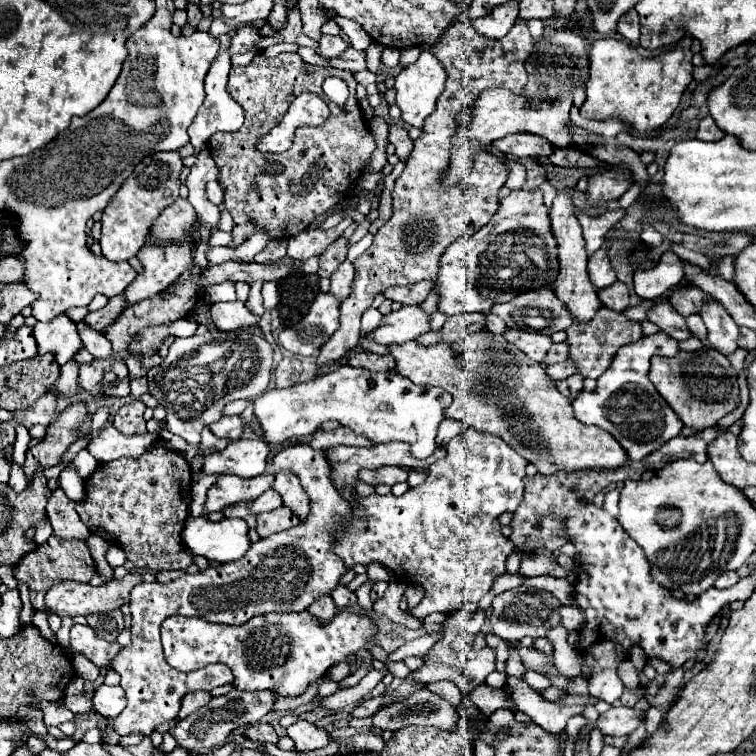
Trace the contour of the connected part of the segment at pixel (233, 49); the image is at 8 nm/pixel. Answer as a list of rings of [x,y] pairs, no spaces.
[[[242,26],[236,36],[232,38],[232,44],[230,44],[230,54],[236,56],[236,54],[260,54],[262,48],[258,46],[258,42],[262,42],[262,34],[258,28],[252,28],[252,26]]]

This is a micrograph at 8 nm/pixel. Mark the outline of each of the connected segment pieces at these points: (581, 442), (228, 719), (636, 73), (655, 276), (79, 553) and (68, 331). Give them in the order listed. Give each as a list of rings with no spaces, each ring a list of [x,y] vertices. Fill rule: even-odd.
[[[488,330],[470,334],[452,344],[432,344],[428,348],[420,346],[416,340],[406,344],[392,344],[390,356],[396,360],[396,372],[408,376],[414,384],[432,384],[444,388],[452,394],[452,404],[446,408],[448,418],[460,420],[464,426],[472,426],[480,432],[488,432],[492,436],[502,438],[510,444],[518,454],[522,454],[528,462],[532,462],[540,474],[556,474],[556,472],[578,472],[578,470],[616,470],[628,462],[626,450],[598,426],[586,426],[574,418],[572,404],[566,396],[558,392],[554,380],[546,376],[546,370],[530,360],[522,350],[506,342],[504,336],[492,334]]]
[[[232,688],[228,694],[212,698],[208,706],[196,710],[196,712],[190,714],[188,718],[180,720],[180,722],[172,728],[172,734],[182,734],[182,748],[186,748],[186,750],[190,750],[190,752],[192,752],[192,750],[198,750],[198,752],[210,750],[212,746],[216,748],[218,744],[222,744],[236,728],[242,728],[242,726],[260,722],[262,716],[266,716],[268,712],[272,712],[276,700],[278,700],[278,694],[272,694],[270,690],[246,692],[246,690]],[[194,726],[196,726],[196,732],[192,732]]]
[[[682,36],[672,44],[672,50],[662,52],[654,58],[644,58],[638,52],[638,46],[630,44],[622,38],[604,38],[596,40],[590,48],[590,80],[586,84],[586,102],[580,108],[580,114],[584,118],[592,120],[606,120],[606,118],[620,118],[624,122],[630,122],[636,132],[644,134],[650,130],[660,128],[678,108],[680,98],[688,84],[692,82],[692,36]]]
[[[666,250],[660,262],[650,270],[634,272],[634,290],[640,298],[660,298],[668,290],[676,288],[684,278],[684,260]]]
[[[54,534],[44,544],[40,544],[40,548],[32,550],[30,554],[26,554],[24,560],[14,570],[14,576],[28,584],[30,600],[32,600],[32,606],[36,610],[46,610],[44,596],[60,580],[88,582],[94,574],[96,574],[96,564],[94,564],[94,560],[90,556],[88,546],[84,542],[80,542],[80,540],[60,540]]]
[[[58,314],[50,322],[38,322],[34,326],[34,338],[38,342],[38,354],[54,354],[60,366],[72,360],[82,348],[76,322],[72,322],[66,314]]]

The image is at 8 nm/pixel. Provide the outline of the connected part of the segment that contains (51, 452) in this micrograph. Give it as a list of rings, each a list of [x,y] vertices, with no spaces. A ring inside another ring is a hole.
[[[84,402],[70,404],[66,410],[62,410],[56,420],[48,424],[44,440],[28,450],[24,462],[26,478],[30,478],[36,468],[56,466],[58,458],[80,438],[80,428],[90,422],[90,418],[92,414],[88,412],[88,406]]]

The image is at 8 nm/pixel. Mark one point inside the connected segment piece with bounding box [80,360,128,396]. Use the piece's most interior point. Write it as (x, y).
(90, 374)

